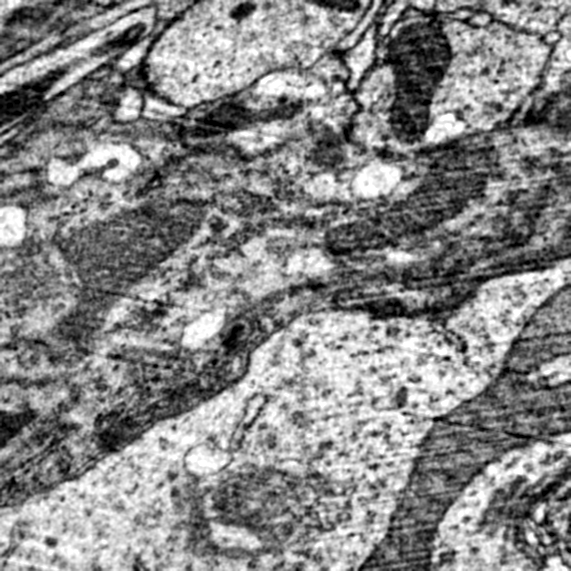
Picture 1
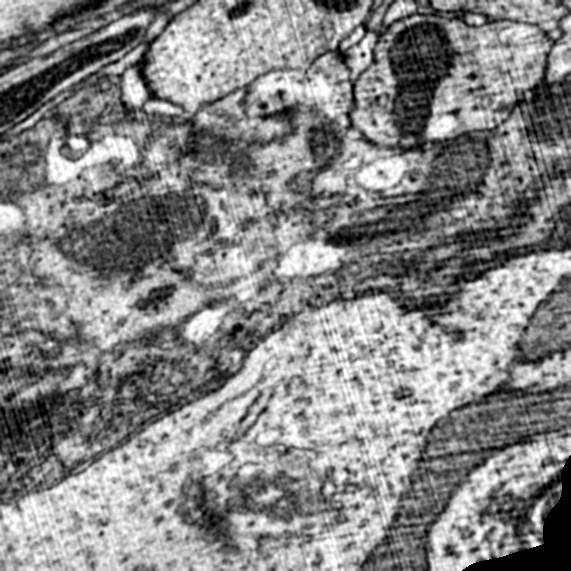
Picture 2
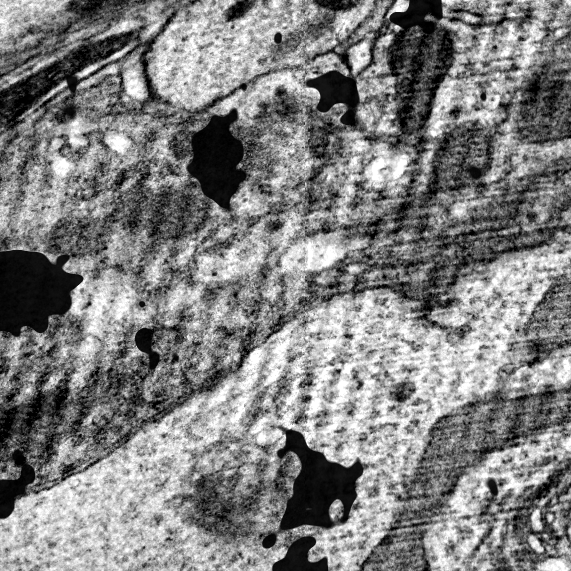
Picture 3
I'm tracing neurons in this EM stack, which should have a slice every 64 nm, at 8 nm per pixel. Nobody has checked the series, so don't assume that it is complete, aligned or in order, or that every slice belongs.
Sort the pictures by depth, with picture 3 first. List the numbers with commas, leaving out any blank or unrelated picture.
3, 2, 1

